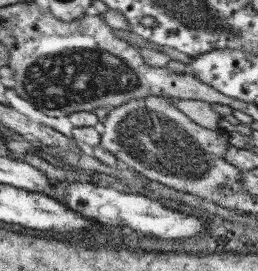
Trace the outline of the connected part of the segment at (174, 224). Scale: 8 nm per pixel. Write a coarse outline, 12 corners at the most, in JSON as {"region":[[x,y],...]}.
{"region":[[55,182],[73,212],[159,238],[189,238],[199,218],[96,182]]}

